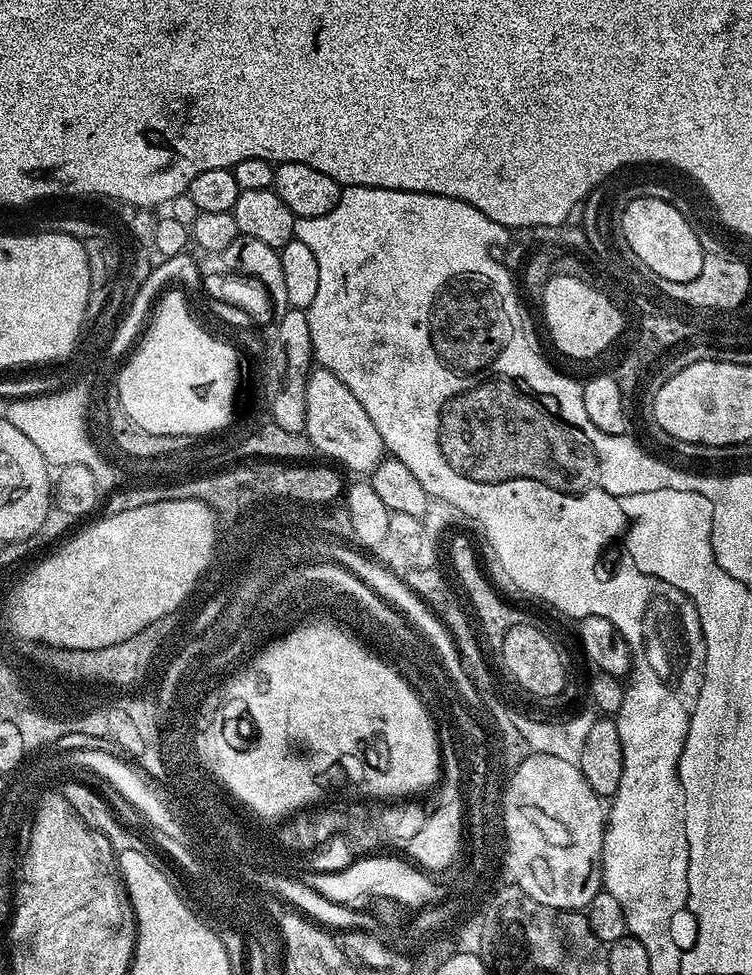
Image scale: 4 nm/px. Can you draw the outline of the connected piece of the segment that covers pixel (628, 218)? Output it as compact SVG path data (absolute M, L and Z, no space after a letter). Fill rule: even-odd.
M642 197L630 201L620 214L620 230L631 250L661 278L686 283L698 277L702 268L702 246L690 223L670 204L658 198Z

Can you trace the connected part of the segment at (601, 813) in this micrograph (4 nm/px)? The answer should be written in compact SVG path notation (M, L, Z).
M538 753L528 754L520 767L520 773L517 773L516 779L512 781L512 787L508 789L507 798L507 824L508 835L511 836L511 865L512 872L520 879L520 884L528 889L532 896L537 900L547 901L547 904L561 904L567 910L587 909L588 903L602 891L602 881L600 879L600 855L602 854L602 842L604 841L604 826L606 823L606 804L601 797L590 790L590 782L580 773L579 763L571 759L562 757L552 757L550 754Z

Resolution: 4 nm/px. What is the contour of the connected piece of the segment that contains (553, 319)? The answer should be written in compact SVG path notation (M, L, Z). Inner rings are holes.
M552 276L542 286L544 292L544 324L548 327L548 336L552 344L564 356L573 356L576 360L592 360L600 356L616 339L621 339L620 315L612 312L612 304L604 300L604 296L597 296L585 279L578 276Z

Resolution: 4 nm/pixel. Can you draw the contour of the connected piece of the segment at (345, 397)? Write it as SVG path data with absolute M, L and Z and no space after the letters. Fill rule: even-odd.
M319 366L313 367L306 382L304 432L321 457L329 456L324 458L337 460L332 462L345 464L352 472L370 474L386 456L382 434L378 434L374 422L370 422L370 414L362 410L362 402L358 402L358 398L354 398L354 394L346 390L346 386L336 375Z

